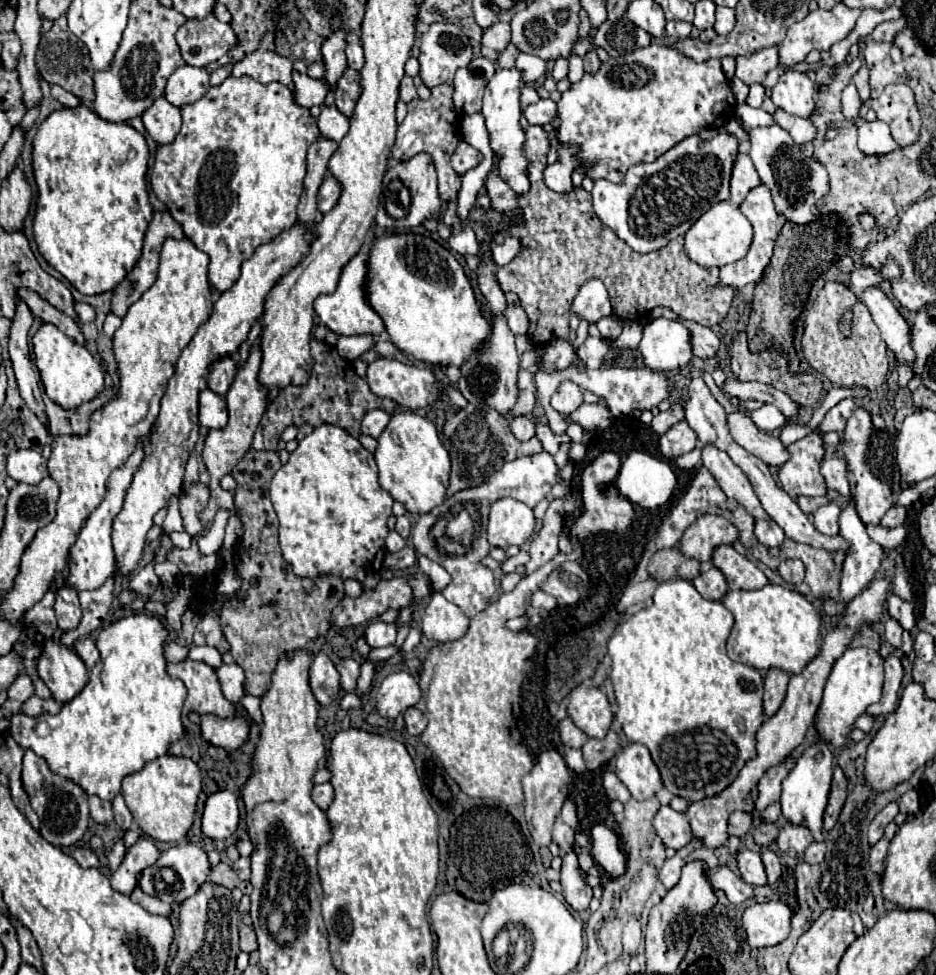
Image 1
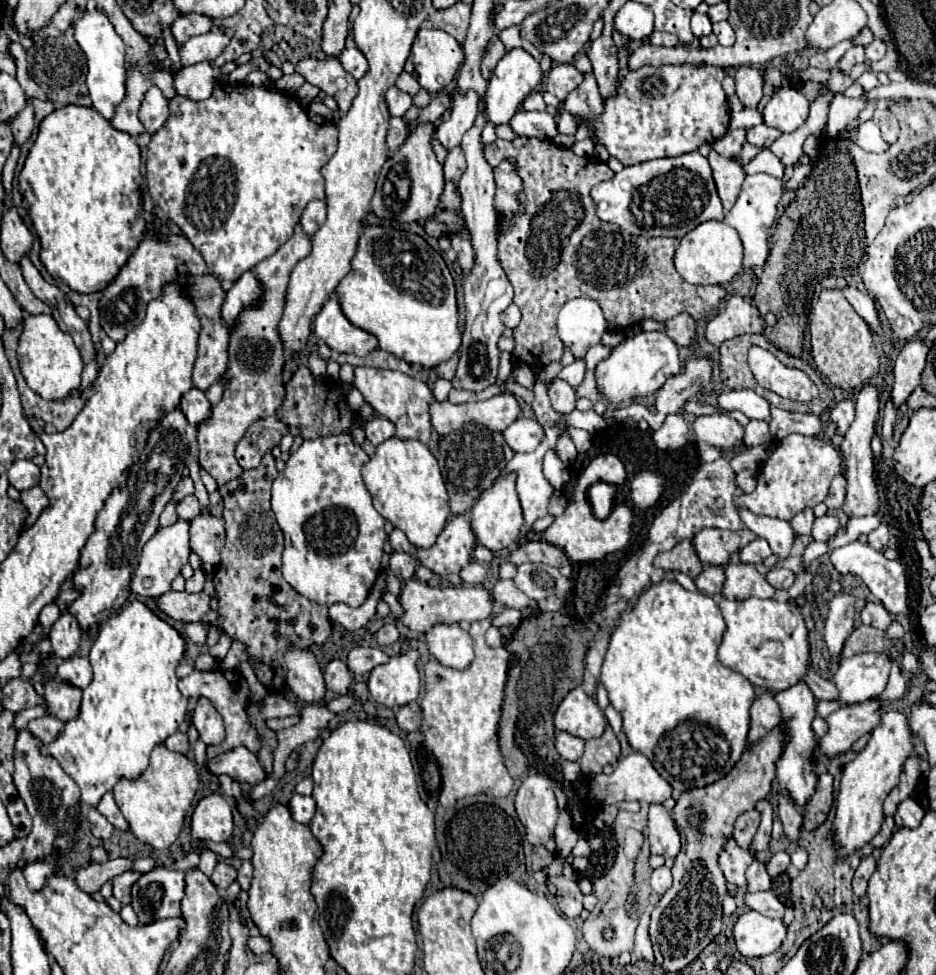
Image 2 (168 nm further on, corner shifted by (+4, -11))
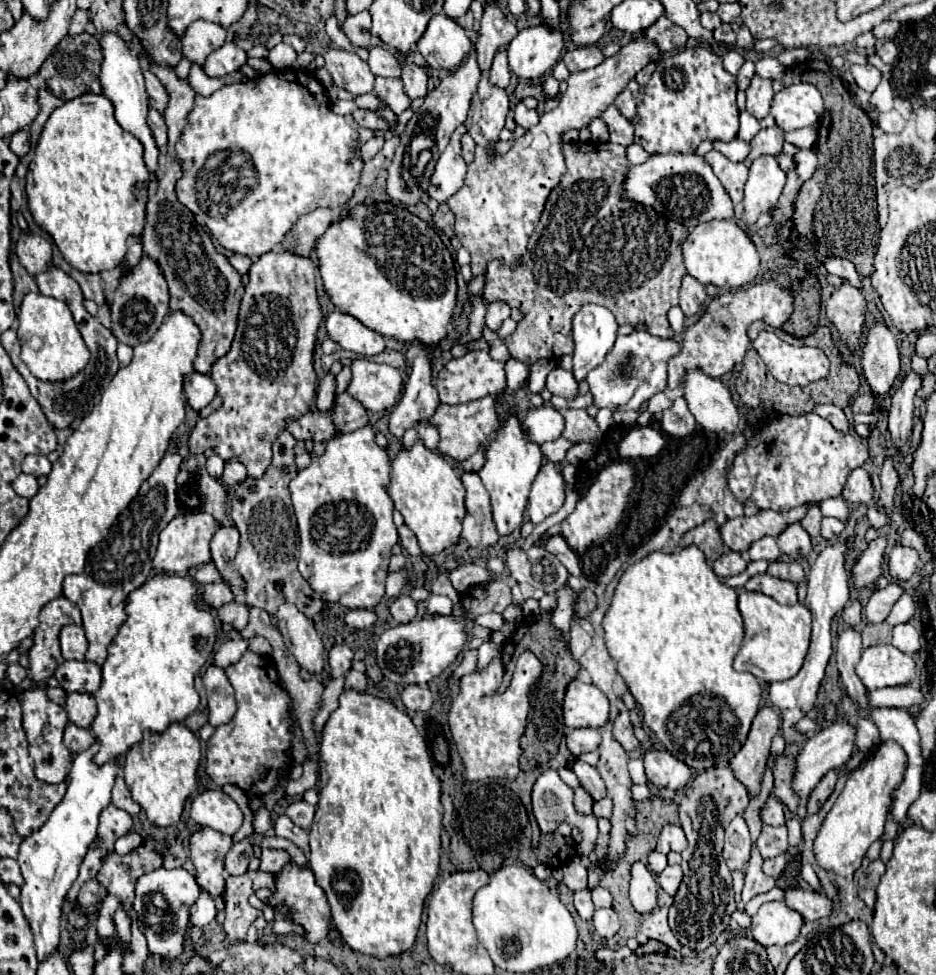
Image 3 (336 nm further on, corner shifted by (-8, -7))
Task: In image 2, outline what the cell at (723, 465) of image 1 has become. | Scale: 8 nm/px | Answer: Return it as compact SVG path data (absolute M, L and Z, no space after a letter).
M739 505L737 509L739 509L739 517L745 523L745 527L751 529L753 533L757 533L759 537L763 537L777 557L789 555L791 545L795 541L795 533L787 521L771 519L771 517L759 517L759 515L751 513L745 505Z

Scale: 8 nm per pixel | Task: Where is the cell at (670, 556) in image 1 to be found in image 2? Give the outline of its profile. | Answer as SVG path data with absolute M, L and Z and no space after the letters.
M685 539L681 543L677 543L671 551L659 553L655 557L653 565L655 567L661 567L663 571L679 571L679 573L685 573L691 579L695 579L703 571L703 563L695 555L693 545L691 545L691 539Z

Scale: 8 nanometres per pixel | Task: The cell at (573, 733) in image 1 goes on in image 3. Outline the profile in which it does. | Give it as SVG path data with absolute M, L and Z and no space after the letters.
M573 729L567 733L565 739L567 739L567 749L573 755L595 751L601 743L601 735L597 729Z

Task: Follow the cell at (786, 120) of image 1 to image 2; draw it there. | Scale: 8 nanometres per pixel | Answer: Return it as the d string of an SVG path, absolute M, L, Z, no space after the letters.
M765 123L751 127L747 133L747 141L753 145L759 145L759 147L769 147L779 137L781 137L781 131L775 127L767 127Z

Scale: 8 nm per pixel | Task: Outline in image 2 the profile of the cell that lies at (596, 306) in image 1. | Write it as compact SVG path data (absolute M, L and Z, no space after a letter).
M577 297L577 299L571 299L567 301L561 311L559 311L559 317L557 317L557 331L559 331L559 337L563 341L565 347L569 347L573 351L575 357L583 357L589 349L589 345L593 343L599 343L601 341L601 335L605 333L607 329L607 321L603 317L603 311L599 307L597 301L589 299L589 297Z

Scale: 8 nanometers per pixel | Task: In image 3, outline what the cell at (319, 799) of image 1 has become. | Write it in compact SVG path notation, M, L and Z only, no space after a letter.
M299 799L299 801L295 801L295 803L291 803L291 805L287 807L285 815L287 815L295 825L299 825L301 829L309 829L311 823L313 823L315 807L309 805L309 803L305 803L303 799Z

